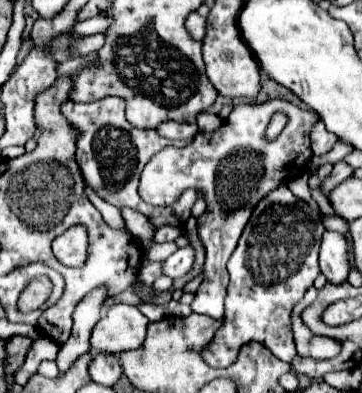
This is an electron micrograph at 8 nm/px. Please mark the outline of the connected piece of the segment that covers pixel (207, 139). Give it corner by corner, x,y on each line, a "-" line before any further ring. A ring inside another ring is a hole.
286,100
240,104
230,112
220,130
198,132
194,142
184,148
166,146
142,170
140,198
144,202
152,206
168,206
174,204
174,200
178,200
184,190
194,188
204,194
204,200
208,204
206,214
198,218
198,232
206,246
206,278
196,290
196,298
192,302
192,310
196,314
206,314
212,318
224,316
224,298
228,286
226,262
238,244
238,238
254,210
254,204
258,204
258,200
266,196
270,188
282,184
286,176
292,176
292,168
294,176
306,170
306,164
312,156
310,128
316,118
318,116
314,112
306,112
-
276,112
284,112
288,122
278,140
268,144
264,142
264,130
-
290,112
294,112
294,118

